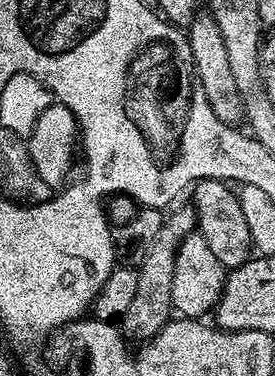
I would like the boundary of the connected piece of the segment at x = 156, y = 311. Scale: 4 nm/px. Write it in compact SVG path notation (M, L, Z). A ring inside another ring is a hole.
M176 207L176 212L168 211L163 221L163 228L157 233L149 254L145 254L143 263L138 265L137 294L133 297L129 310L121 317L121 331L128 341L146 342L152 340L173 316L173 270L175 255L179 253L181 242L189 233L196 231L197 213L194 207Z

